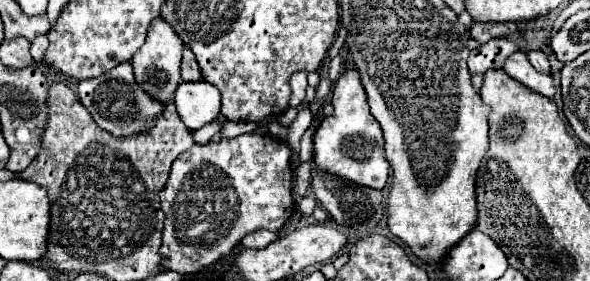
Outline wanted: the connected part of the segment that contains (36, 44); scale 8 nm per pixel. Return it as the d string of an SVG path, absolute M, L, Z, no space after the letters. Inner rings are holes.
M43 35L43 37L37 37L37 39L31 43L31 55L33 55L35 63L43 63L43 55L45 55L47 45L49 45L49 41L47 41L45 35Z

